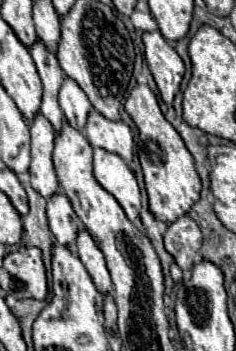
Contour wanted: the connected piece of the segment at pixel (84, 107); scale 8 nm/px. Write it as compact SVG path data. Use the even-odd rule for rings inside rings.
M66 77L64 85L60 89L58 101L60 101L60 109L64 113L66 123L78 131L84 131L88 113L92 109L86 93L82 93L82 89L78 89L78 85Z

